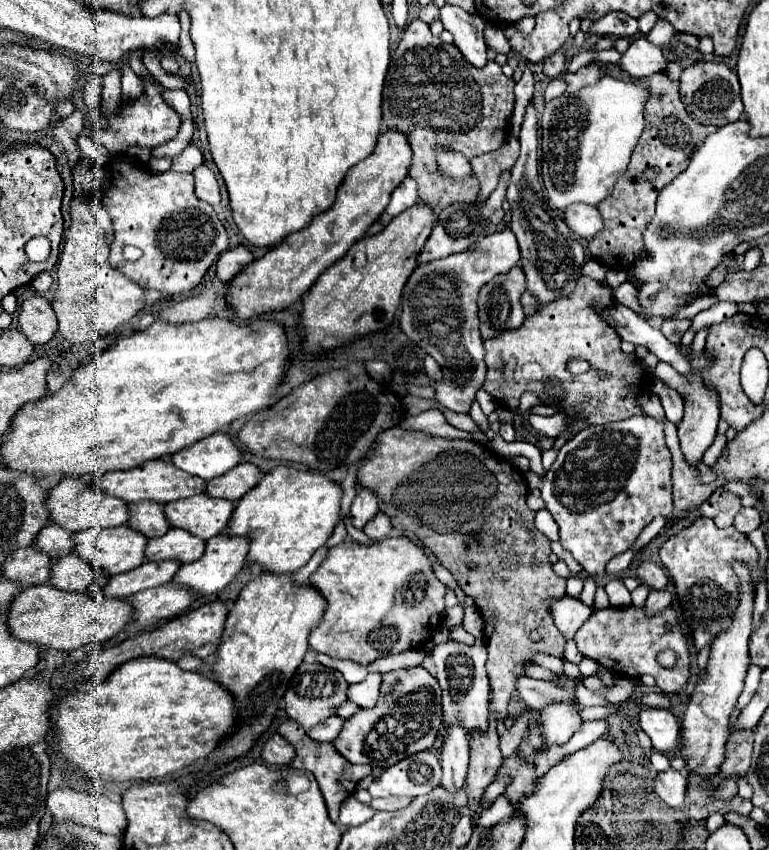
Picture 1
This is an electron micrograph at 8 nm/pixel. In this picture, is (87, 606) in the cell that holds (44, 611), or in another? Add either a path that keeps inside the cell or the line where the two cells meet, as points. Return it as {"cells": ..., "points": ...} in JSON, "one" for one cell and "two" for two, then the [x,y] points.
{"cells":"one","points":[[64,625]]}

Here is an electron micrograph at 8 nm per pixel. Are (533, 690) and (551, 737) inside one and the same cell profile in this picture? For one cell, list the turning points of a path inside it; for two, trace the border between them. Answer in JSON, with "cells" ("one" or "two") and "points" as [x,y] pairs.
{"cells":"two","points":[[539,712],[542,709],[544,709],[545,706],[551,705],[553,702],[573,703],[574,701]]}

